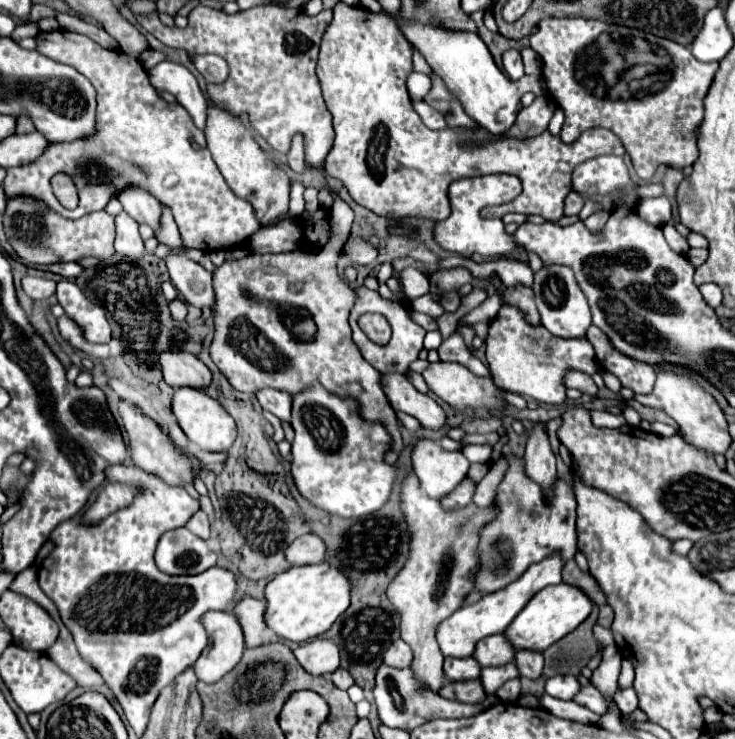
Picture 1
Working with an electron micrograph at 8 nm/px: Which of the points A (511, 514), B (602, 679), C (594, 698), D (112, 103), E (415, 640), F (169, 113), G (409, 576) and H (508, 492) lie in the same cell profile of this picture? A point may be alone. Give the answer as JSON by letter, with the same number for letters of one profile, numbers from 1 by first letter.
{"A":1,"B":2,"C":3,"D":4,"E":5,"F":4,"G":5,"H":1}

